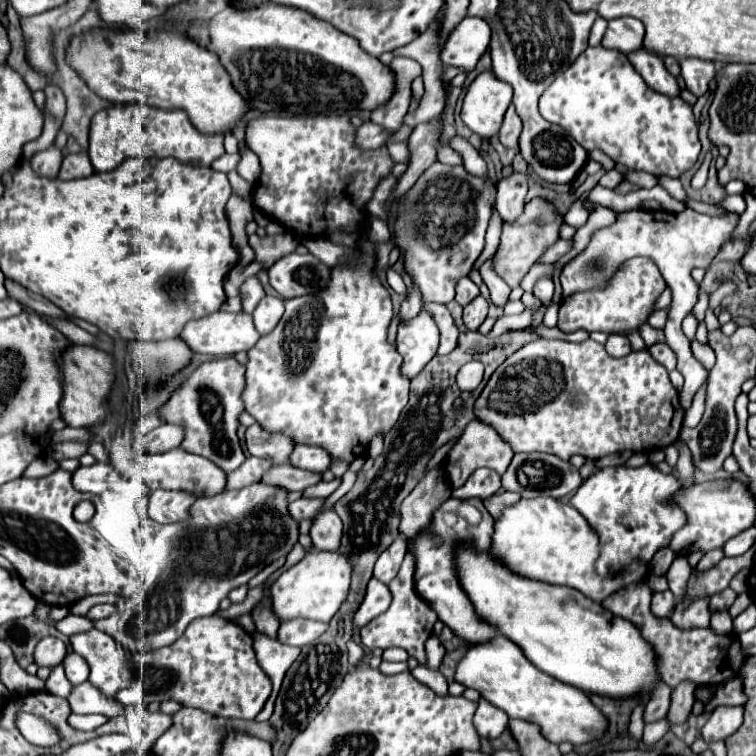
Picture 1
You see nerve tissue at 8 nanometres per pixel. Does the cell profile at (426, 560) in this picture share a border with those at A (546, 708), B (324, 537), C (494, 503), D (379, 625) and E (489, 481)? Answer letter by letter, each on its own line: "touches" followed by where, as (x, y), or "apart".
A: touches (485, 640)
B: apart
C: touches (488, 510)
D: touches (416, 589)
E: touches (475, 497)

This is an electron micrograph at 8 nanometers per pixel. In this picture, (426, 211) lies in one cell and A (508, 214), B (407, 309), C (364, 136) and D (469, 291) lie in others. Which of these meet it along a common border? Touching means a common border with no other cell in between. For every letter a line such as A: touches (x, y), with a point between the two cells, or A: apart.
A: touches (495, 194)
B: touches (420, 291)
C: apart
D: touches (456, 285)

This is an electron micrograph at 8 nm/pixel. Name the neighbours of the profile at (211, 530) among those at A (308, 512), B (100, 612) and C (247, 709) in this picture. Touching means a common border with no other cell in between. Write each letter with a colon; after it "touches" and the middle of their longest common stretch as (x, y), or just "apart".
A: touches (290, 515)
B: touches (106, 617)
C: touches (178, 637)

